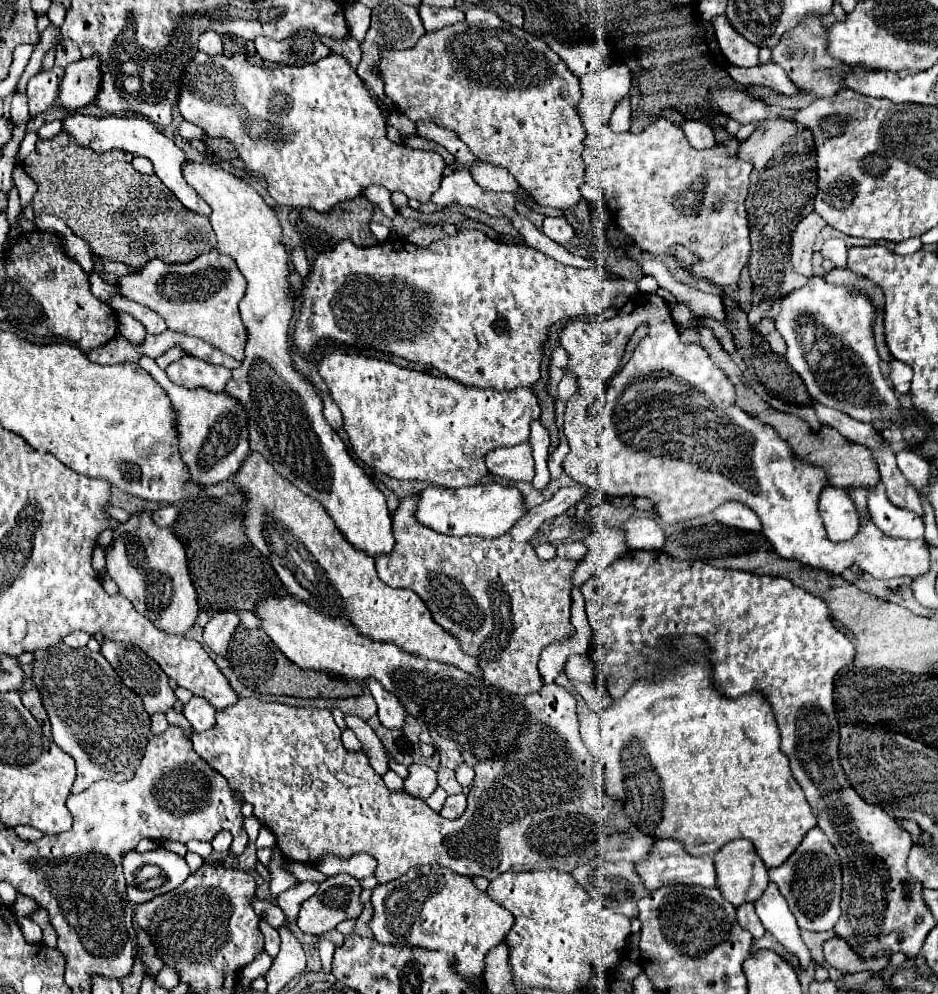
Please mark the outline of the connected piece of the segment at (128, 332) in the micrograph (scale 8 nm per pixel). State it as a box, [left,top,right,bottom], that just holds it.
[118,313,146,345]

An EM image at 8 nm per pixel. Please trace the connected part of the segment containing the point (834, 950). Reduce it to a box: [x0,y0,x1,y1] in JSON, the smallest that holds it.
[824,937,888,975]

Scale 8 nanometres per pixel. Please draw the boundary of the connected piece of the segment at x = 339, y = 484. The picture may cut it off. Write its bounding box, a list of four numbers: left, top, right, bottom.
[182,161,394,557]

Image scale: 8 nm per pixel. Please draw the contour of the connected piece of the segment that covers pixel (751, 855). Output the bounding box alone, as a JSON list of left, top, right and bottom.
[714,839,768,907]

